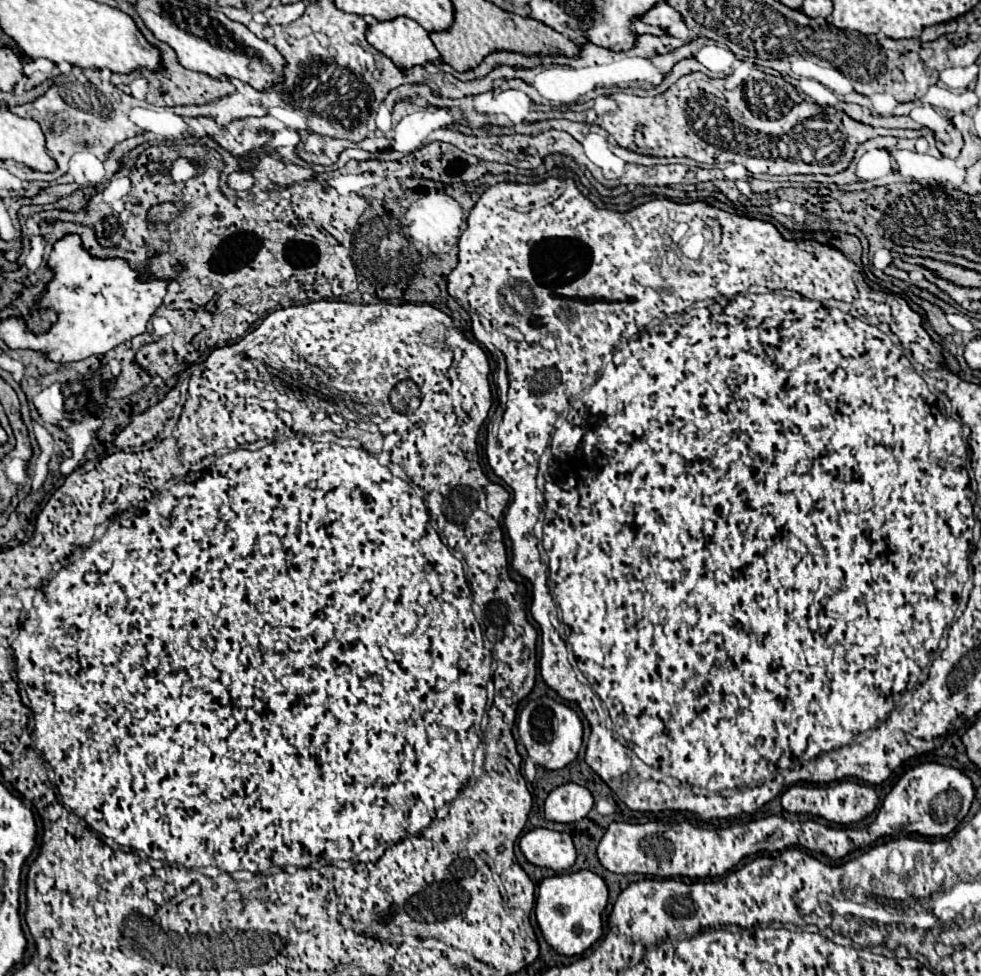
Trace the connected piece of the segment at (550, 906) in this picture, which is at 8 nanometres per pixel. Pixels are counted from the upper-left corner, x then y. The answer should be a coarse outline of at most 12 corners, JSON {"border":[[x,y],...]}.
{"border":[[584,869],[540,883],[536,921],[560,955],[602,933],[608,885]]}

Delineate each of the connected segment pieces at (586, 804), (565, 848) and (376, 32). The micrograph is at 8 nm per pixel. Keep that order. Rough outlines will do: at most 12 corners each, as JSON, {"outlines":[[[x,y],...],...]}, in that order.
{"outlines":[[[576,783],[556,787],[544,803],[548,821],[574,823],[594,807]],[[538,827],[520,839],[526,859],[564,871],[576,849],[568,833]],[[410,17],[368,25],[366,39],[408,67],[440,59]]]}

